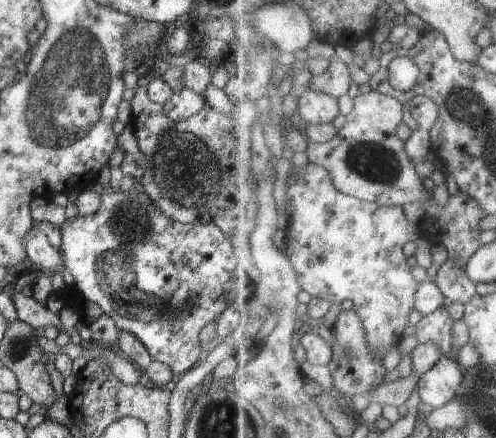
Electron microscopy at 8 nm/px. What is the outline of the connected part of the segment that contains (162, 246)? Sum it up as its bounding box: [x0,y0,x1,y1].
[57,178,259,374]

